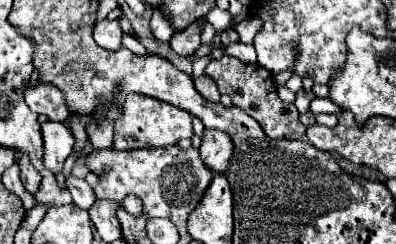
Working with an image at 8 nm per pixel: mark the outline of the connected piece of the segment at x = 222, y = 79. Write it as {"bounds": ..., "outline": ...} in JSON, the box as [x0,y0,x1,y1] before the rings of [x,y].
{"bounds":[206,55,306,139],"outline":[[[222,55],[220,59],[212,59],[206,67],[206,75],[212,77],[218,83],[220,93],[226,93],[232,97],[232,103],[240,109],[244,109],[248,115],[252,115],[264,129],[264,133],[272,139],[278,137],[286,137],[286,139],[298,139],[306,133],[306,127],[300,123],[298,117],[298,109],[290,103],[282,103],[278,99],[276,87],[274,87],[274,75],[266,69],[262,69],[262,65],[254,63],[242,63],[234,57]]]}

